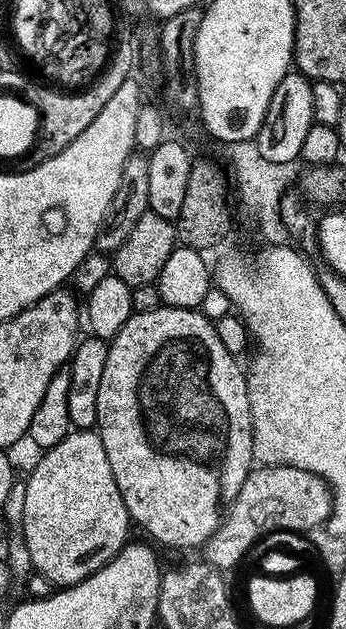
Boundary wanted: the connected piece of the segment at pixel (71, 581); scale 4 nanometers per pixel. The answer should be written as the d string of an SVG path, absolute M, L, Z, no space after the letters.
M73 429L69 431L67 437L62 441L58 441L58 445L47 448L41 455L44 456L37 461L36 468L29 473L28 484L24 487L24 520L22 520L22 526L24 528L26 547L30 551L31 566L34 568L35 574L48 579L53 588L63 589L80 583L86 577L93 575L98 569L102 569L124 548L130 539L130 536L128 536L130 520L126 505L122 501L122 493L114 481L114 469L110 469L110 460L106 457L106 449L95 430L79 431L79 429Z

